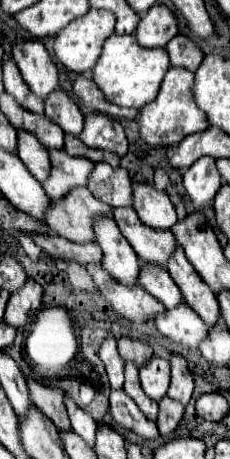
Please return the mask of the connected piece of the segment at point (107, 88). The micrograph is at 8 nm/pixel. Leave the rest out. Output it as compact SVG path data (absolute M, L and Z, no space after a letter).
M110 35L104 41L102 55L94 67L94 83L100 87L106 101L112 101L120 107L140 109L156 99L168 69L170 65L164 49L140 49L134 35Z

